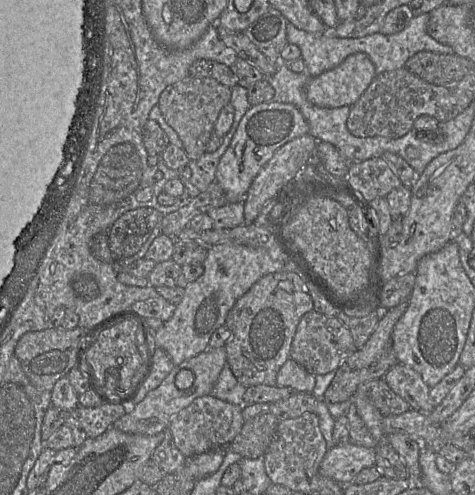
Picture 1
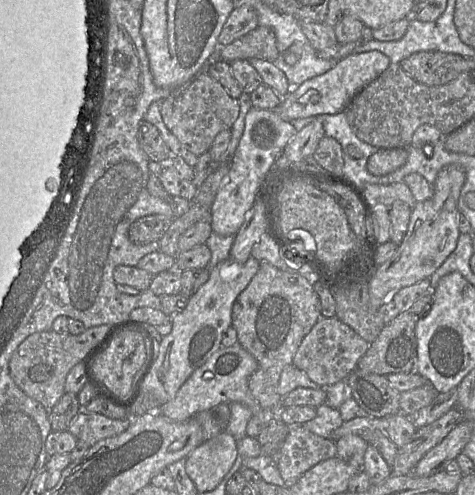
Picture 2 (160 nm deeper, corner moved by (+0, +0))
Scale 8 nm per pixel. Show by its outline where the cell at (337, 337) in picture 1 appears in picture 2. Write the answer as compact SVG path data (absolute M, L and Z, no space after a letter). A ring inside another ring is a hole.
M321 317L303 338L293 364L304 371L320 387L327 387L347 377L357 368L359 360L367 352L370 343L337 317Z

